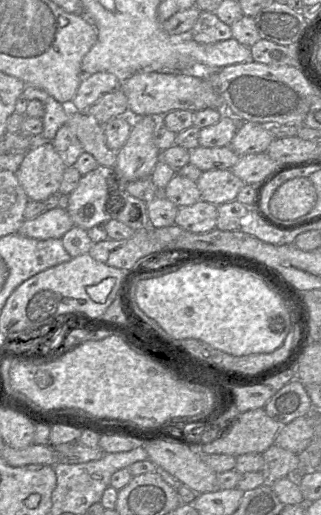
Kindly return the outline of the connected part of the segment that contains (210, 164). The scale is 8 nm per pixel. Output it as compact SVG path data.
M199 146L190 151L190 164L202 172L210 170L231 170L240 160L229 146L207 148Z

